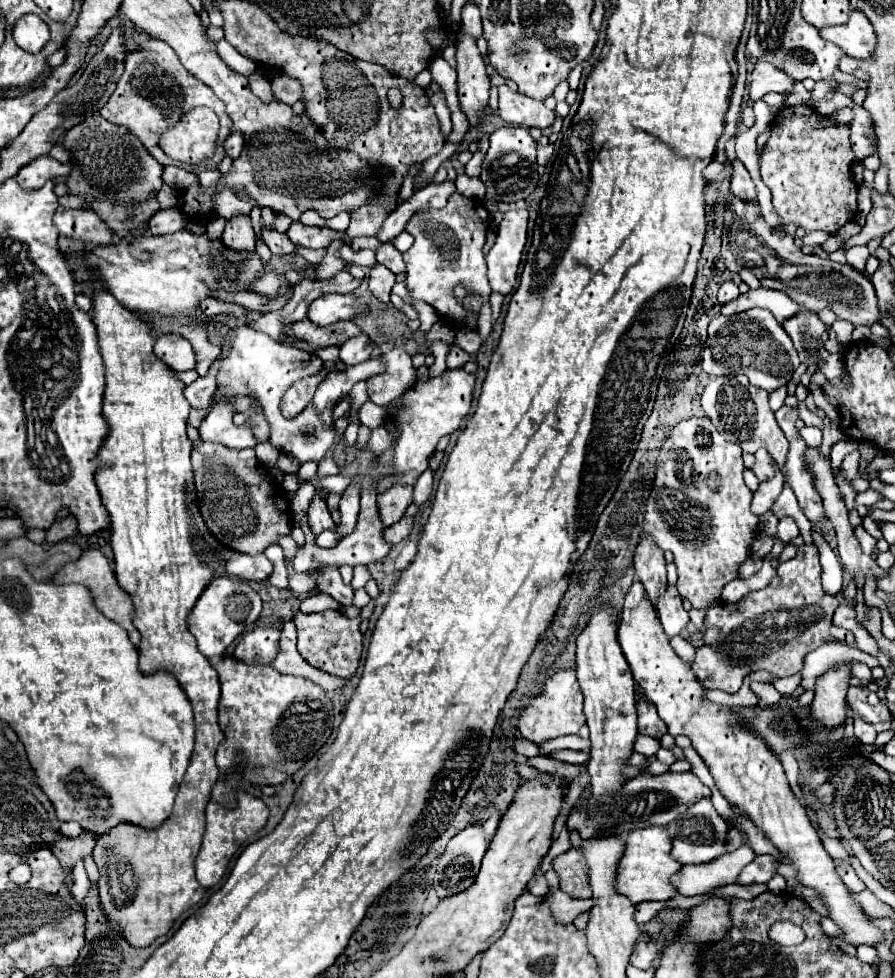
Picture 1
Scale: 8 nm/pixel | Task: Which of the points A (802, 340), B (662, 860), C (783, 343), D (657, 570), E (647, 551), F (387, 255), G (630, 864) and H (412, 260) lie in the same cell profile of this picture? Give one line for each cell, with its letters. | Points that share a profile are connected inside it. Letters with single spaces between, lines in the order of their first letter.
A
B G
C
D E
F
H

